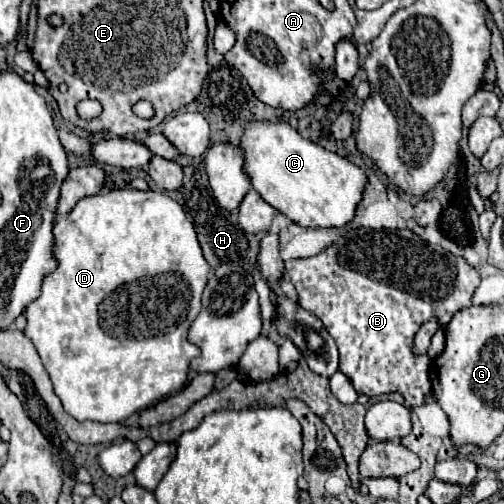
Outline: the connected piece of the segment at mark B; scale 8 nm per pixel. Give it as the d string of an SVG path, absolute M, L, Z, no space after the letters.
M358 228L358 230L352 230L348 236L342 236L338 238L330 248L326 248L324 252L312 256L312 258L300 258L300 260L288 260L286 262L286 272L288 276L292 278L294 286L296 286L296 292L300 296L300 306L314 314L318 320L322 320L324 328L328 330L328 334L336 340L338 344L338 352L340 352L340 370L348 376L348 380L352 382L354 390L358 394L366 394L366 396L378 396L378 394L388 394L388 392L400 392L406 400L406 406L408 408L416 408L420 404L424 404L424 398L426 394L432 390L432 384L430 384L430 358L428 356L416 356L412 352L412 344L414 344L414 334L420 330L420 326L432 318L438 320L438 324L442 328L446 328L446 324L452 320L452 316L462 310L462 308L468 308L472 304L472 294L476 292L478 284L480 284L480 274L476 268L472 268L462 256L454 256L452 252L444 250L442 246L432 246L428 242L424 242L422 238L418 238L412 230L372 230L372 228Z

